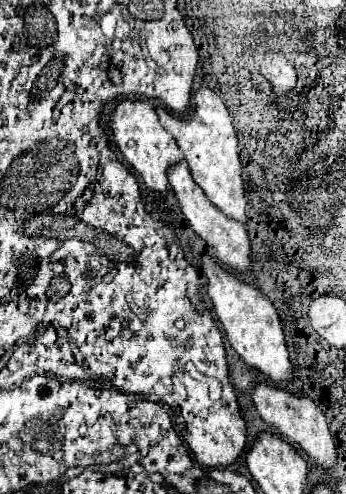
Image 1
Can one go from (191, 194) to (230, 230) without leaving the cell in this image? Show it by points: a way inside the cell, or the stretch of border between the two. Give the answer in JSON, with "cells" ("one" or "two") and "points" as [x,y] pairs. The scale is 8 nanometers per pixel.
{"cells":"one","points":[[205,214]]}

